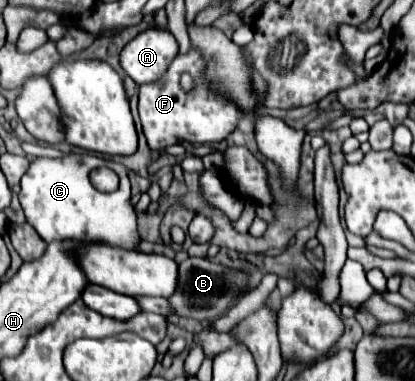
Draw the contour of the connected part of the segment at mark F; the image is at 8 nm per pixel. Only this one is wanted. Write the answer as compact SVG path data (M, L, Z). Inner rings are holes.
M191 48L185 56L177 56L165 76L157 84L141 86L139 90L139 118L143 124L143 132L147 136L147 142L151 150L161 150L165 146L177 144L177 138L185 138L189 142L201 142L201 144L215 144L229 136L229 132L235 128L235 124L245 116L241 110L237 110L227 96L215 96L215 92L209 88L209 84L203 78L205 60L201 54ZM183 72L189 72L195 80L193 92L183 92L179 86L179 78Z

